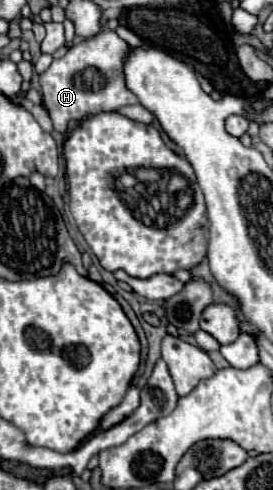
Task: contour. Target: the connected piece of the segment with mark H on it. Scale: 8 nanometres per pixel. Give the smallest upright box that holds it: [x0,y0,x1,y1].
[38,30,138,134]

